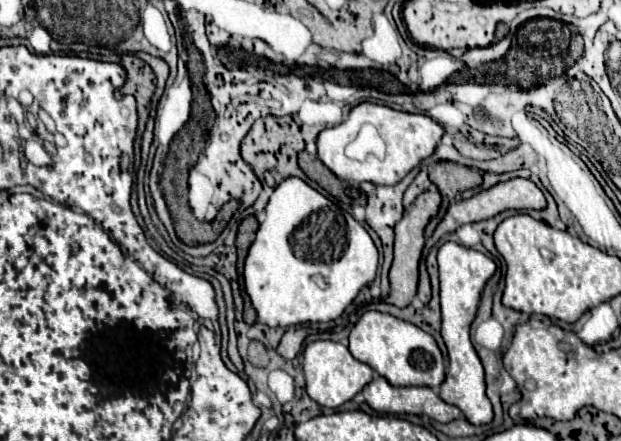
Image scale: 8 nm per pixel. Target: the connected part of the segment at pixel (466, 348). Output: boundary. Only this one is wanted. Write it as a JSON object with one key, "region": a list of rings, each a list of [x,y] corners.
{"region":[[[446,242],[438,250],[440,270],[440,306],[442,306],[442,338],[448,348],[446,378],[440,384],[440,398],[458,406],[472,424],[486,424],[492,420],[492,406],[486,398],[484,368],[470,342],[470,324],[480,304],[480,292],[488,278],[494,274],[496,264],[486,254],[466,248],[456,242]]]}

